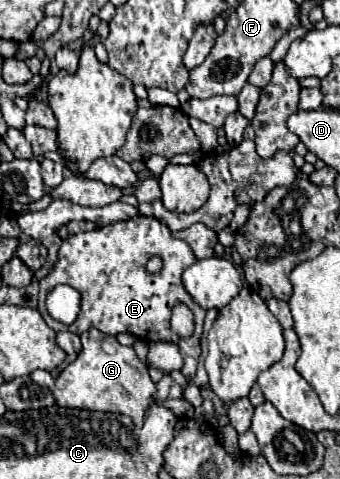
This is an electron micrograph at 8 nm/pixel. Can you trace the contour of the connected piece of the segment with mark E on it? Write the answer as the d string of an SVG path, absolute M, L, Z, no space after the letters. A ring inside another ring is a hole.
M135 216L125 222L109 224L103 228L95 228L91 232L79 232L63 240L59 248L57 262L53 264L51 272L39 280L39 314L47 322L49 328L55 332L69 330L73 334L81 334L89 328L97 328L109 336L117 336L121 332L133 334L137 338L145 338L147 342L173 342L181 348L185 358L183 376L187 380L193 378L199 358L199 338L203 330L205 310L197 306L191 296L185 292L181 284L181 274L185 268L195 264L197 258L189 244L175 238L171 230L161 224L157 218L151 216ZM151 256L163 258L163 268L159 274L147 274L145 264ZM69 284L81 294L81 312L71 326L65 326L53 320L45 310L47 294L59 286ZM175 304L185 304L193 312L195 332L189 338L181 338L171 330L171 312Z

